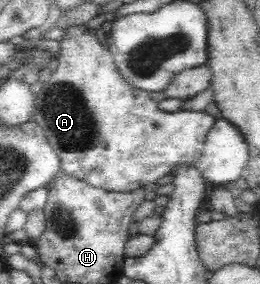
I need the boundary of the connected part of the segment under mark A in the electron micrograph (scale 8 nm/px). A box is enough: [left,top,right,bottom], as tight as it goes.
[31,26,218,193]

